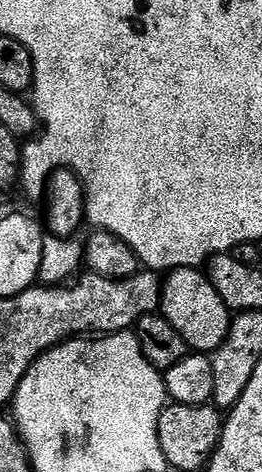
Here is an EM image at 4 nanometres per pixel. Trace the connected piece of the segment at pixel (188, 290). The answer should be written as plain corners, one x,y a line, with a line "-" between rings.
199,268
173,269
163,278
164,290
160,300
160,313
182,335
189,350
213,354
217,347
226,339
232,326
233,312
222,303
222,295
214,291
214,283
210,283
207,272

